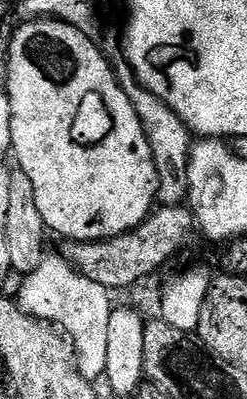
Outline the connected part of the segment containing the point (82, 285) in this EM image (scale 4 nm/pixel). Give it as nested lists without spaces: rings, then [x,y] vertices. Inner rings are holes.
[[[60,255],[46,256],[37,270],[22,281],[25,282],[21,285],[19,304],[23,312],[39,321],[50,322],[68,334],[77,354],[77,369],[90,383],[96,382],[96,377],[104,378],[107,367],[107,319],[111,312],[110,290],[99,283],[91,283],[91,279],[78,273]]]

